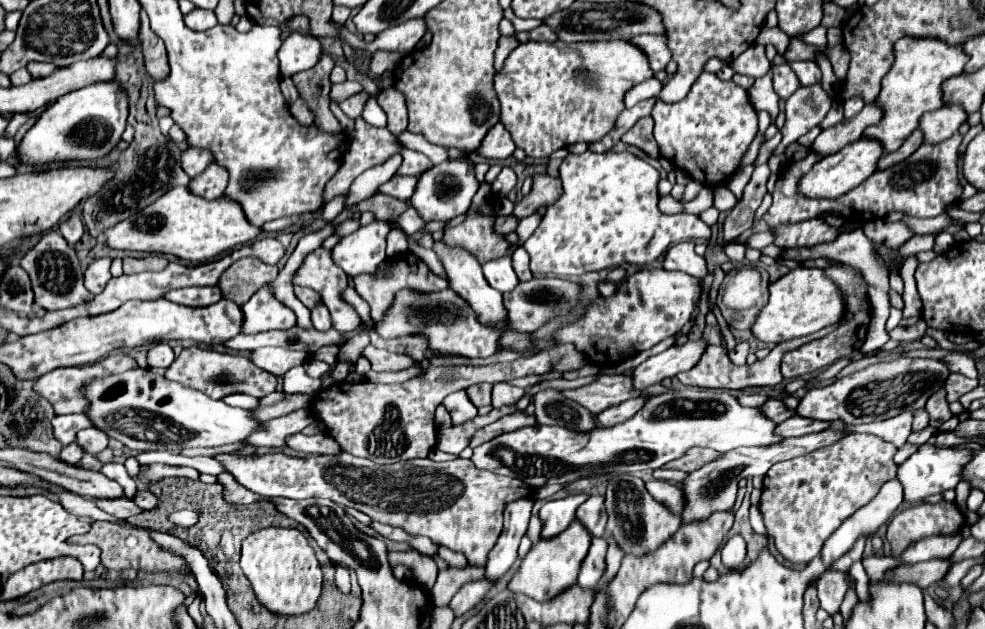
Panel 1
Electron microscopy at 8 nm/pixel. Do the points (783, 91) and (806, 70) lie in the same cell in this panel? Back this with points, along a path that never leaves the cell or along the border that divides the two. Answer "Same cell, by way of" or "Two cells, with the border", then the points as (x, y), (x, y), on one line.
Two cells, with the border (788, 64), (794, 70), (794, 73), (796, 73), (796, 75), (798, 76), (801, 86)

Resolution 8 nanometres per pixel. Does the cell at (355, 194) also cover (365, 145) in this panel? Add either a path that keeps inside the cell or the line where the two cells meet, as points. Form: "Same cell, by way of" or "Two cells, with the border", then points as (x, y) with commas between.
Two cells, with the border (347, 194), (358, 175), (362, 175), (364, 171), (376, 167), (376, 165), (382, 165), (390, 157), (401, 154)

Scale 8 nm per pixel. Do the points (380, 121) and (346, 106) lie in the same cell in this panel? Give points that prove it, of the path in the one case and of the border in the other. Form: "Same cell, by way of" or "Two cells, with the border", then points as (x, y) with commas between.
Two cells, with the border (361, 116), (361, 114), (363, 113), (365, 102), (371, 96)

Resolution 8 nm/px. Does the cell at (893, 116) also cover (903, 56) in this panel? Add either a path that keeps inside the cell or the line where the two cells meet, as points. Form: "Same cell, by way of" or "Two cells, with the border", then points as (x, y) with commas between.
Same cell, by way of (908, 87), (919, 64)

